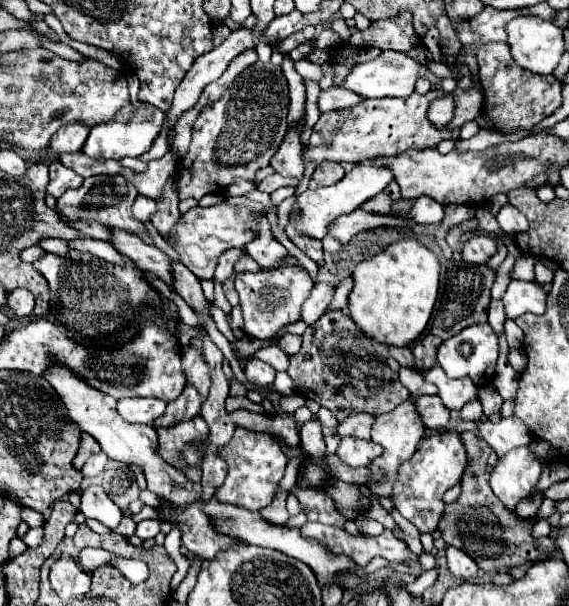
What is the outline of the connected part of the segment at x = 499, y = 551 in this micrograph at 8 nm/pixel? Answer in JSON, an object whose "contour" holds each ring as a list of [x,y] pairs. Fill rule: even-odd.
{"contour":[[[464,432],[462,440],[468,452],[468,466],[462,476],[462,492],[458,500],[452,504],[446,504],[440,516],[438,530],[442,534],[442,540],[448,546],[456,546],[464,550],[468,556],[476,560],[476,564],[484,572],[490,572],[490,574],[550,558],[552,552],[542,552],[534,546],[532,526],[526,520],[518,520],[516,514],[508,512],[500,504],[500,500],[492,494],[488,476],[498,462],[496,452],[486,444],[486,440],[482,440],[474,432]]]}

